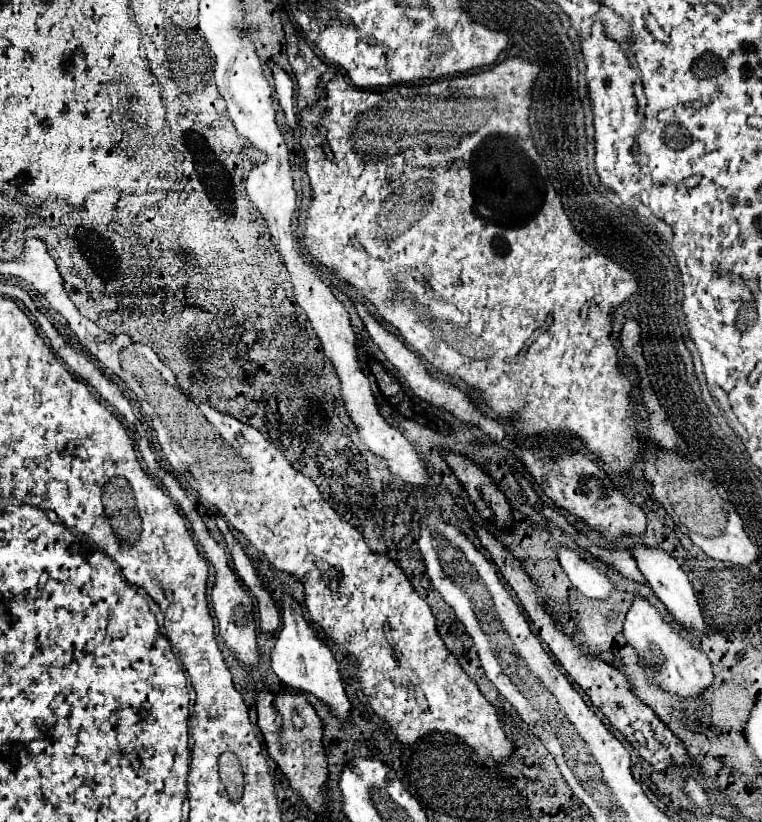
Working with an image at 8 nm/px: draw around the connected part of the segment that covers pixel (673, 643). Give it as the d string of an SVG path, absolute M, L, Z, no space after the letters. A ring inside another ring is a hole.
M635 597L627 619L623 623L625 641L637 651L641 667L651 675L645 675L651 683L677 699L697 699L705 689L713 685L713 669L705 653L687 643L643 597Z

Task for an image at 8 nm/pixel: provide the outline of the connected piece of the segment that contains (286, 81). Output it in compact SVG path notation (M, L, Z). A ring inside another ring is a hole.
M271 61L269 65L271 65L271 69L273 69L279 105L281 105L283 111L285 111L287 123L291 125L291 129L295 129L295 127L297 127L297 115L295 115L295 111L293 111L293 83L291 83L289 75L287 75L283 69L279 69L277 65L273 65L273 61Z

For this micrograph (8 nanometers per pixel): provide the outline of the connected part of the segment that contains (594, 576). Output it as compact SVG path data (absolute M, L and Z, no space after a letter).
M557 547L557 553L559 553L561 567L569 575L571 583L575 585L575 589L579 589L583 595L593 597L593 599L609 597L613 585L599 569L595 569L589 561L581 559L569 547Z

